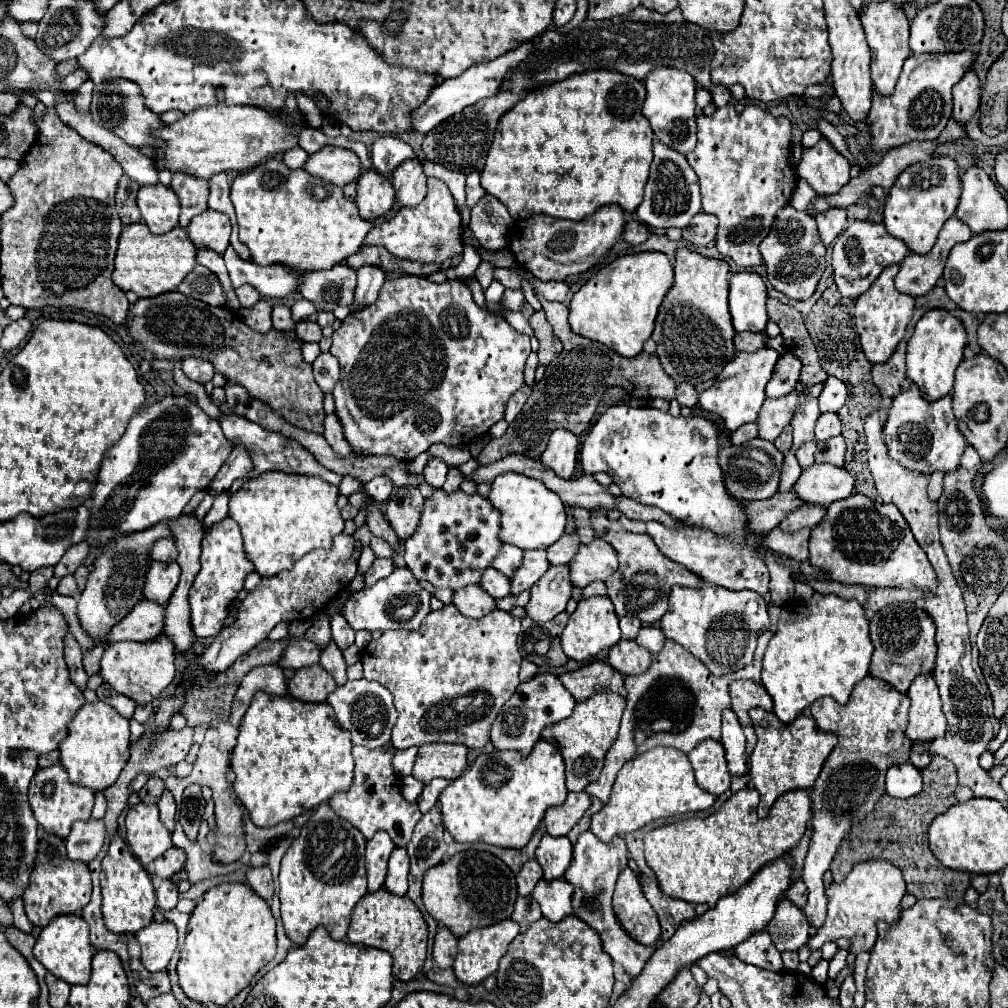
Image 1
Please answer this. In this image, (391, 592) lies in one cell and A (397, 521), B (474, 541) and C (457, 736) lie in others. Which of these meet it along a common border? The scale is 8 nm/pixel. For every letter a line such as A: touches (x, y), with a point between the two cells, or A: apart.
A: apart
B: touches (412, 573)
C: touches (408, 629)

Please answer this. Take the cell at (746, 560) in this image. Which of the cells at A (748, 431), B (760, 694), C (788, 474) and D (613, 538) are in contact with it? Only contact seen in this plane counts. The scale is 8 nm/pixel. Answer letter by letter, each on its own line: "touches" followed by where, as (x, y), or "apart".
A: apart
B: apart
C: apart
D: touches (672, 559)

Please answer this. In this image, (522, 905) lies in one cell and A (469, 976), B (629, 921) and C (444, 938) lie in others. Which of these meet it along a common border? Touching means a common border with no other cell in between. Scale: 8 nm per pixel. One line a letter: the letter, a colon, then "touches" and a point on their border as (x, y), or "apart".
A: touches (516, 923)
B: apart
C: apart

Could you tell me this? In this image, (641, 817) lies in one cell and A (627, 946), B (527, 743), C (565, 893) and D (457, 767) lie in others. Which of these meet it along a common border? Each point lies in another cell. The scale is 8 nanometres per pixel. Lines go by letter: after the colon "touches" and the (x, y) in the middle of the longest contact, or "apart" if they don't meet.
A: touches (602, 840)
B: apart
C: apart
D: apart

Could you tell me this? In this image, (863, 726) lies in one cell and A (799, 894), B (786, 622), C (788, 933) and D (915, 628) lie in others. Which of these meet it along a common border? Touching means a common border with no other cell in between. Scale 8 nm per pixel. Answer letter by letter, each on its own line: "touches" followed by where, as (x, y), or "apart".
A: touches (807, 891)
B: touches (835, 699)
C: touches (807, 919)
D: touches (888, 683)

